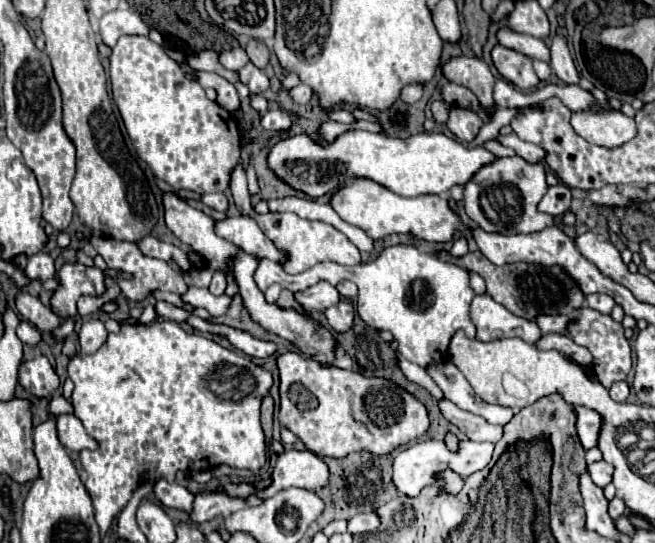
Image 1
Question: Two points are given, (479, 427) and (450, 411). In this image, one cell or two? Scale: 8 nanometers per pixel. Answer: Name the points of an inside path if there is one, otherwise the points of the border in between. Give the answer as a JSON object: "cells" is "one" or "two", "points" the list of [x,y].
{"cells":"one","points":[[466,416]]}

